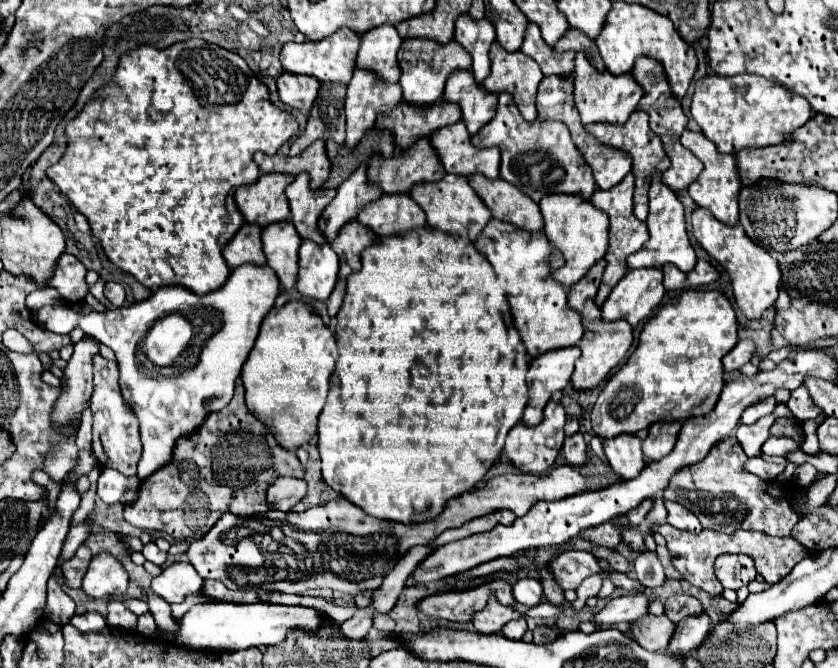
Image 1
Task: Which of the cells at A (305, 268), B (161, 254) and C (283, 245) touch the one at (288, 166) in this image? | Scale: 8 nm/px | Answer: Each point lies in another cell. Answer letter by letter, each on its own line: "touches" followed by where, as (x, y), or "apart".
A: apart
B: touches (255, 162)
C: apart

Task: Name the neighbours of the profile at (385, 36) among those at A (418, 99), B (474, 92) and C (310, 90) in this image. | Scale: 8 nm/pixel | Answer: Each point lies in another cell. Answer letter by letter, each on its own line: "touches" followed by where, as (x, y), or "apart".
A: touches (397, 61)
B: apart
C: apart

